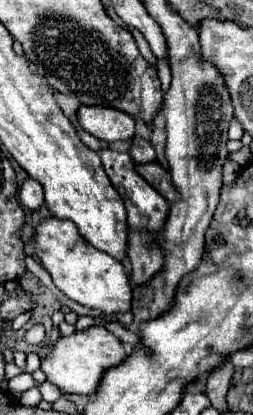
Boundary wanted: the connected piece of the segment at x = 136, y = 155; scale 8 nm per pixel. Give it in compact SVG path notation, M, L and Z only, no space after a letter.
M135 136L135 138L133 138L129 154L131 154L131 158L133 158L137 164L147 164L147 162L155 162L155 160L157 160L153 144L151 144L149 140L141 138L141 136Z

